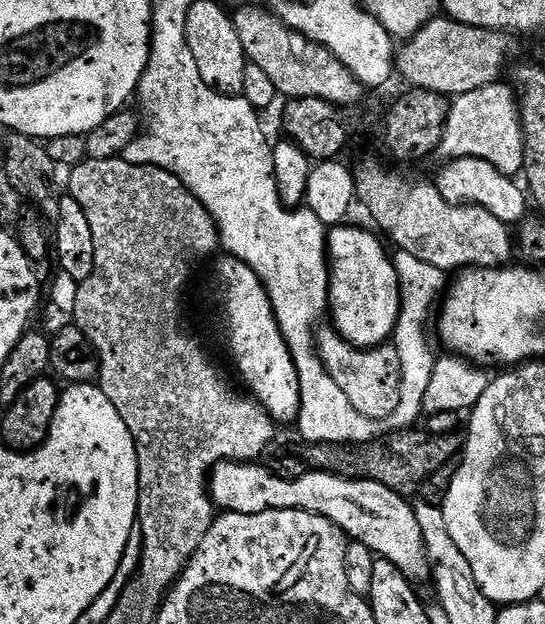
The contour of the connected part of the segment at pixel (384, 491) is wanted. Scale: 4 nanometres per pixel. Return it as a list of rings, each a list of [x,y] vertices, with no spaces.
[[[233,460],[215,465],[209,478],[209,494],[213,497],[214,505],[218,509],[239,514],[263,514],[267,510],[303,510],[313,512],[316,516],[326,516],[331,522],[335,522],[335,526],[345,531],[350,541],[367,546],[374,557],[389,560],[408,580],[420,582],[430,579],[431,563],[423,540],[423,530],[419,526],[416,507],[412,503],[409,505],[410,501],[406,497],[377,480],[337,476],[333,472],[316,470],[309,470],[303,477],[288,480],[277,477],[269,466],[260,468],[261,466],[257,462],[237,463]]]

